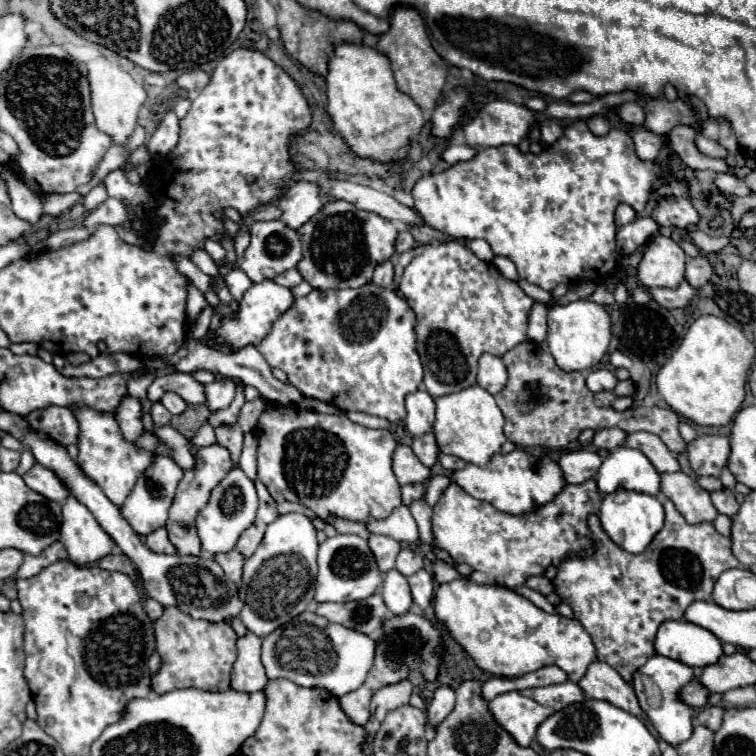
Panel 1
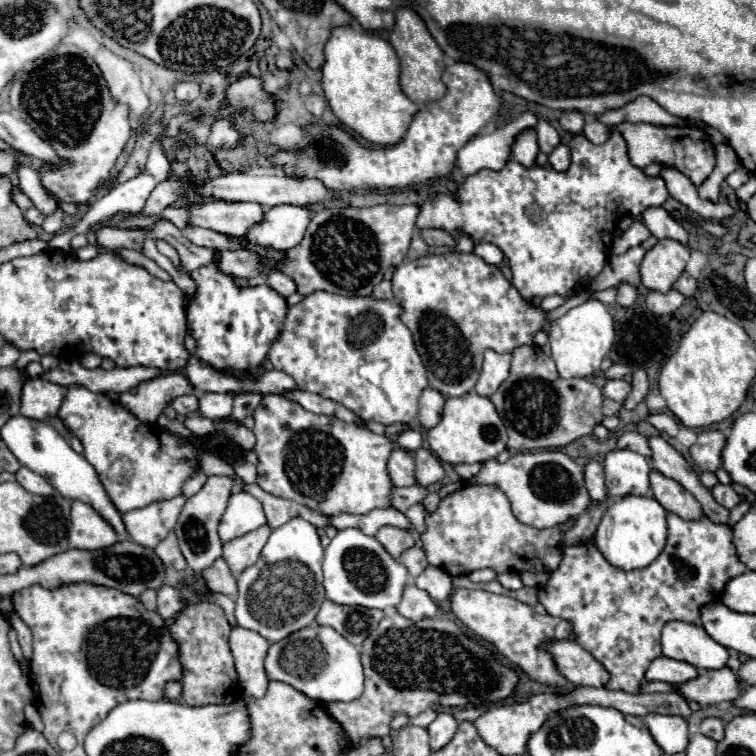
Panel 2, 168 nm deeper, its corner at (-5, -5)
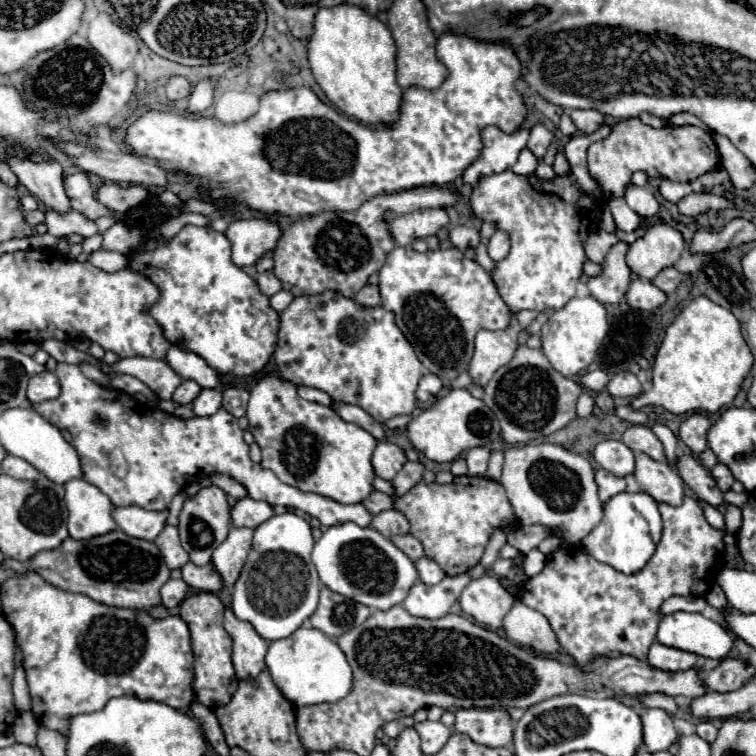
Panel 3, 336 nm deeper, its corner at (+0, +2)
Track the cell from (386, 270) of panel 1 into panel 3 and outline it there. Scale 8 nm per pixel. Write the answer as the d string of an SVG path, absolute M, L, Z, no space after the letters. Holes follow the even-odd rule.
M366 285L360 289L360 293L354 297L360 305L364 307L376 307L382 303L380 299L380 291L378 291L378 285Z

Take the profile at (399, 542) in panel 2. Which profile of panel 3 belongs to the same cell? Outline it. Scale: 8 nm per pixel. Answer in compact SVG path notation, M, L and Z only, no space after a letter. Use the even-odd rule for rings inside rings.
M388 509L388 511L382 511L382 513L374 515L370 525L388 539L408 533L408 519L396 509Z

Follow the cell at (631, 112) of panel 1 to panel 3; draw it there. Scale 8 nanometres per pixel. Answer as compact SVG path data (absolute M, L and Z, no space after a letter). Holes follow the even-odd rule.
M638 117L618 121L606 139L592 143L588 149L588 169L602 187L604 199L624 197L634 171L646 171L648 177L666 177L670 181L686 183L710 169L716 169L718 163L720 157L716 143L704 129L694 125L664 125L662 129L654 129Z

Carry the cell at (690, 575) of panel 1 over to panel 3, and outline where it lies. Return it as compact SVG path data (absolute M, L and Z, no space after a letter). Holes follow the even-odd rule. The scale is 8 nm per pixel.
M686 495L680 507L660 503L658 509L662 513L664 533L656 545L656 553L642 571L626 575L596 561L576 545L564 545L548 557L542 573L528 579L524 589L520 587L518 599L548 619L562 651L568 653L580 669L598 657L632 655L644 661L656 639L660 605L674 595L704 595L704 579L696 569L704 563L712 565L712 561L722 561L724 531L714 529L706 521L698 499Z

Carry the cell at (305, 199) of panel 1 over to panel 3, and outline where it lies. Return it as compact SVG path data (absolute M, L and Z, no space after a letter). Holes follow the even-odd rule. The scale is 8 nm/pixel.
M250 217L232 221L224 235L232 245L232 261L238 267L246 267L276 247L282 237L282 227L268 217Z

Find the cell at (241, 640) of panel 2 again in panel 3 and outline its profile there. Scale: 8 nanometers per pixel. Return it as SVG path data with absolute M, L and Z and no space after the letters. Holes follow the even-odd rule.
M226 609L224 613L224 629L234 641L232 661L236 677L242 681L258 677L258 673L266 669L264 657L268 651L268 643L256 633L252 625L236 619L230 609Z

